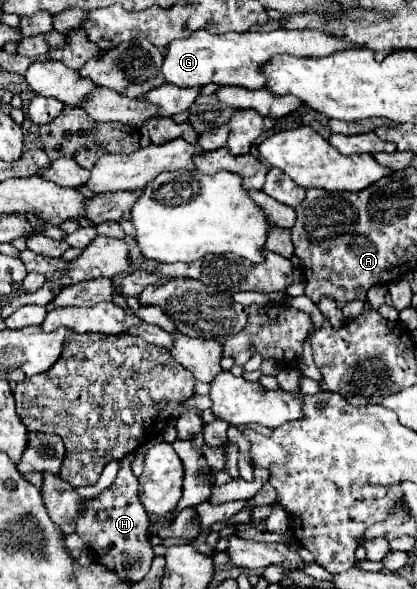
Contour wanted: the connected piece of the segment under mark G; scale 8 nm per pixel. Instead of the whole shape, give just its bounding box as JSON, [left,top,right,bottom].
[163,30,353,90]

